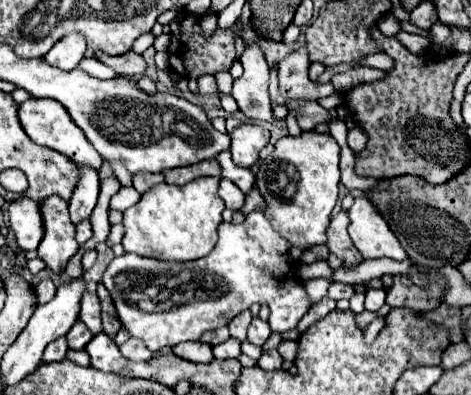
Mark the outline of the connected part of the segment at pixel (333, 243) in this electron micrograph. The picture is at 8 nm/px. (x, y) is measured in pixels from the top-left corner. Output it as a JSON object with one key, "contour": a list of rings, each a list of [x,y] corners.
{"contour":[[[340,210],[338,214],[332,216],[330,228],[328,228],[328,250],[330,254],[338,256],[344,262],[344,268],[350,270],[354,266],[358,266],[364,258],[362,254],[356,250],[356,246],[352,244],[352,238],[348,236],[348,214],[344,210]]]}

